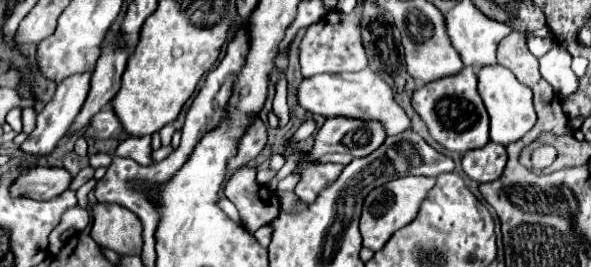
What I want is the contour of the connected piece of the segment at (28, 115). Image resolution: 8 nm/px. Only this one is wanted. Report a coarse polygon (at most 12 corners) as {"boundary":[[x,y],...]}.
{"boundary":[[34,107],[22,108],[24,132],[30,134],[36,126]]}

